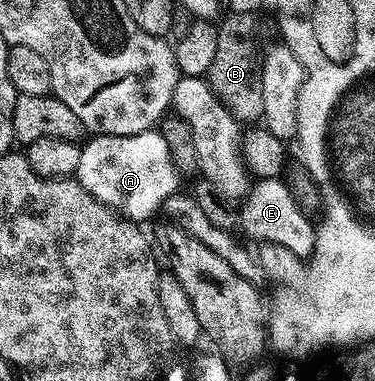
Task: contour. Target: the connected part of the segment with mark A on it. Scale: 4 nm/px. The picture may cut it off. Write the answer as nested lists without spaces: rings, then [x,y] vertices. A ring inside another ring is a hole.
[[[156,129],[133,135],[92,135],[81,146],[74,178],[98,201],[137,221],[159,212],[166,197],[178,191],[178,172],[170,161],[170,149]]]

